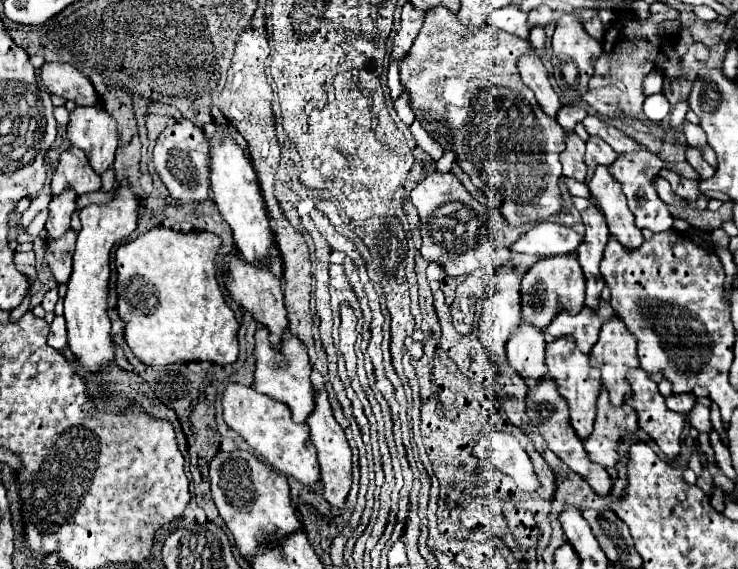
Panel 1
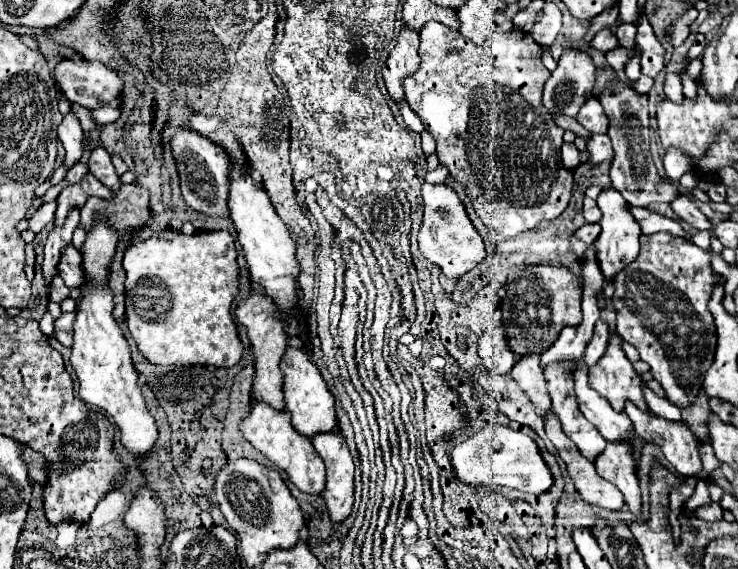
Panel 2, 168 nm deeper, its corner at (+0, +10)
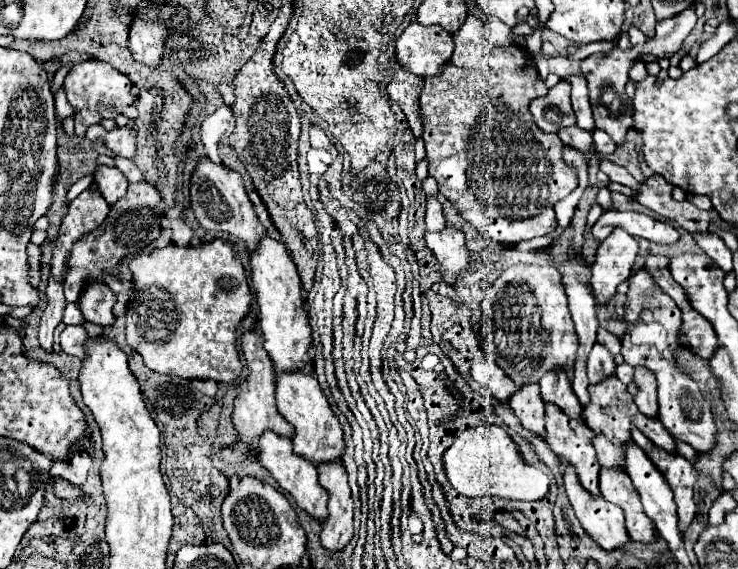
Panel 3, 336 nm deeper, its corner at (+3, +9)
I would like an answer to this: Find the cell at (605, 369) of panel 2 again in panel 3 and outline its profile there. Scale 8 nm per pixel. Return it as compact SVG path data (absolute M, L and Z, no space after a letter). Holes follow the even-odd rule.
M611 375L609 379L605 379L599 385L589 385L589 403L583 407L583 421L595 433L593 447L597 449L597 461L601 467L625 469L621 465L621 445L625 445L625 441L633 441L631 439L633 427L641 429L641 433L653 445L657 445L669 453L677 453L675 439L669 435L669 431L665 431L665 427L661 425L659 419L649 419L637 411L637 405L633 403L633 397L627 393L627 387L615 375Z

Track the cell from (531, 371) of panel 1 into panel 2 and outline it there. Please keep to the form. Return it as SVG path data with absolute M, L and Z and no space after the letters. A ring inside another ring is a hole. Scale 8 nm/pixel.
M538 354L522 356L514 364L510 374L520 384L520 388L528 394L536 412L544 416L550 410L550 396L548 396L548 382L544 378L544 370L540 366L540 356Z

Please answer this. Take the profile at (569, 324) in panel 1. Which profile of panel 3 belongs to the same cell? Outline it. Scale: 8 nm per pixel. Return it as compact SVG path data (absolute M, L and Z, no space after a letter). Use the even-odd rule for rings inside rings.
M599 343L593 345L587 361L587 377L591 385L597 385L597 381L603 381L609 377L609 373L615 373L615 361L613 355Z

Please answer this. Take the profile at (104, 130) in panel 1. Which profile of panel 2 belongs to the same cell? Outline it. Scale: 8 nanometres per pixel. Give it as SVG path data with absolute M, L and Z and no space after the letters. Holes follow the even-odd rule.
M98 144L92 148L92 154L90 154L90 160L88 160L88 168L90 172L102 182L106 184L112 192L116 192L120 188L120 180L118 180L118 174L112 166L112 160L110 160L110 154Z

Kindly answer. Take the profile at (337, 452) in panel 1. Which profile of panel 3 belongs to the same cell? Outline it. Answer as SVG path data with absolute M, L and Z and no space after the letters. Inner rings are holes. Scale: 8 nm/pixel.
M341 461L323 463L317 469L319 469L319 483L329 493L329 517L323 521L321 545L329 551L343 551L345 545L353 539L353 501L351 501L351 489L347 485L347 471Z

